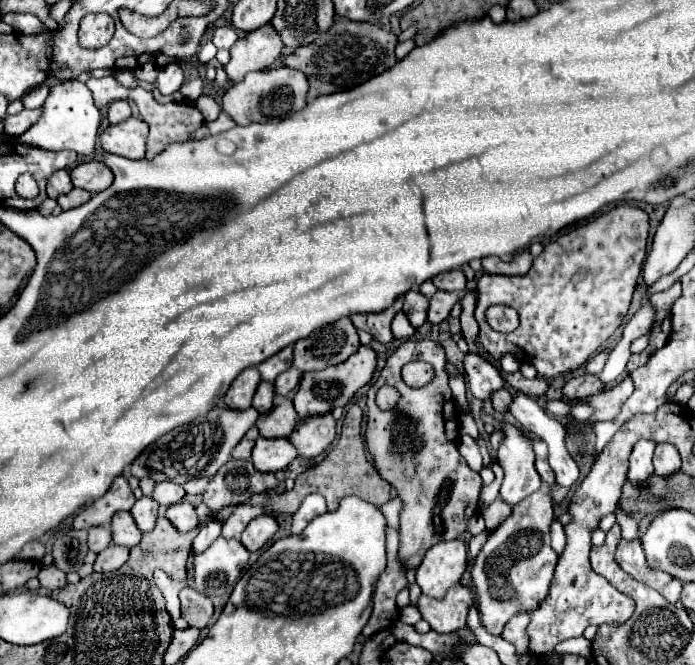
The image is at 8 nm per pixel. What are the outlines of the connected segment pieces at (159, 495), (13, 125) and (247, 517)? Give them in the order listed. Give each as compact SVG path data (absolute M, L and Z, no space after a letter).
M161 481L161 483L157 483L157 487L155 487L155 491L153 491L151 497L153 497L159 505L169 507L169 505L173 505L173 503L177 503L177 501L181 501L181 499L185 497L185 489L183 489L181 485L177 485L177 483Z
M23 109L23 111L17 113L17 115L9 115L9 117L5 119L5 133L13 135L13 137L19 137L19 135L23 135L33 123L37 123L37 119L41 119L41 109L33 109L33 111Z
M239 505L237 509L233 509L233 513L229 515L229 519L223 523L223 537L225 539L239 539L243 529L247 527L247 523L259 515L263 515L265 509L257 507L257 505Z

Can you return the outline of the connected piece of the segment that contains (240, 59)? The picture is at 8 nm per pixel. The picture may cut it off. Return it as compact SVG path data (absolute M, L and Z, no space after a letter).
M267 23L265 27L237 39L231 47L231 59L225 65L225 71L229 79L237 83L251 71L267 69L281 55L281 49L281 37L273 31L273 25Z

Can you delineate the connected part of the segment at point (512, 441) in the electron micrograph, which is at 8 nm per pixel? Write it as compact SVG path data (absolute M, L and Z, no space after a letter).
M503 421L497 429L503 433L501 445L497 449L497 463L505 471L501 499L513 507L541 487L541 477L535 471L533 439L507 421Z

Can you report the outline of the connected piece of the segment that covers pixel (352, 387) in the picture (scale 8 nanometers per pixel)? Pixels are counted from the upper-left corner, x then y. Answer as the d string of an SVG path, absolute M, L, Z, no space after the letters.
M361 345L355 355L351 355L345 363L339 363L337 367L327 367L323 371L313 371L313 373L303 373L299 391L293 397L293 405L299 417L311 417L311 415L323 415L333 411L335 407L345 407L349 405L351 397L371 381L373 371L377 365L375 351L371 347Z

